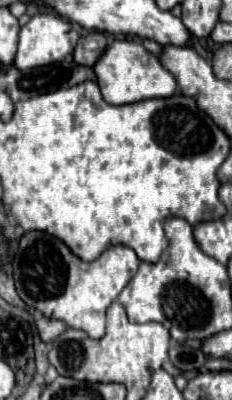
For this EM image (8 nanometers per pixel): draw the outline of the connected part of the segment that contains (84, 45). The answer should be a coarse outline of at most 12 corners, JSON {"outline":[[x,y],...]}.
{"outline":[[90,32],[78,40],[76,64],[94,66],[108,46],[102,32]]}

